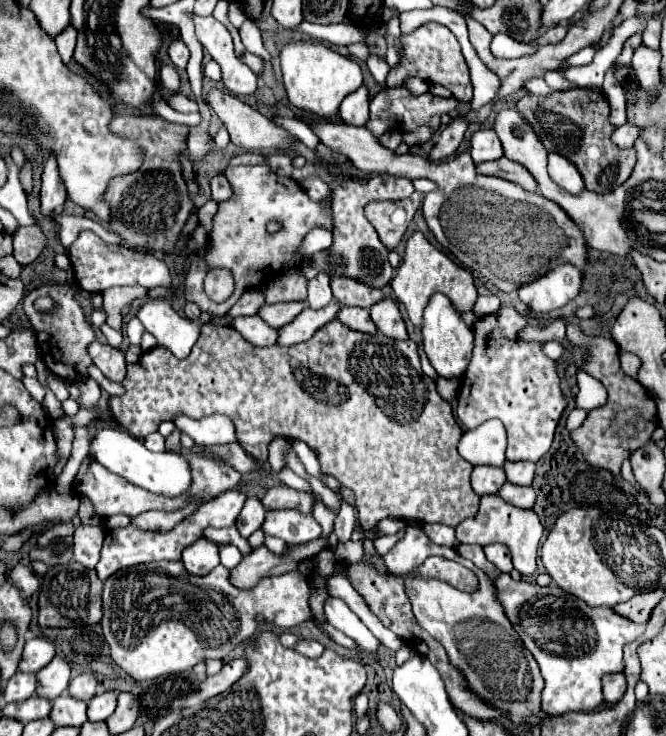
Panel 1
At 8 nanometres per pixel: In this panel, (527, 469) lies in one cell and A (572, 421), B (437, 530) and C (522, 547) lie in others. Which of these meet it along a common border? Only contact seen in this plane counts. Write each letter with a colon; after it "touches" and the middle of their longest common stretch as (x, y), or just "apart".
A: apart
B: apart
C: apart

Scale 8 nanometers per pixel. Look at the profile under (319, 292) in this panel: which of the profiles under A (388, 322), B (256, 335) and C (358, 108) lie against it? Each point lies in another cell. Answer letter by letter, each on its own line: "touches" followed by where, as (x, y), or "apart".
A: apart
B: apart
C: apart

